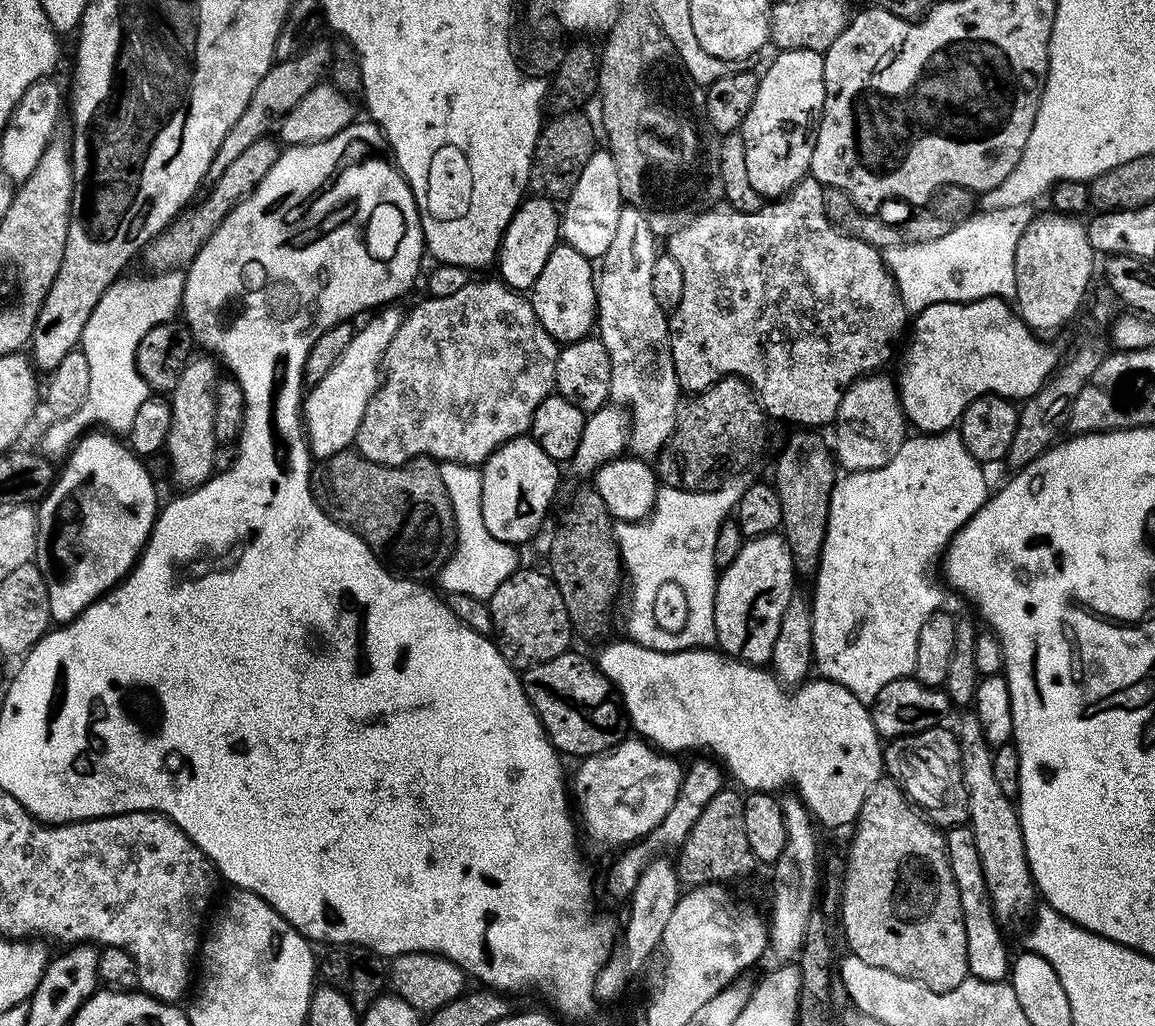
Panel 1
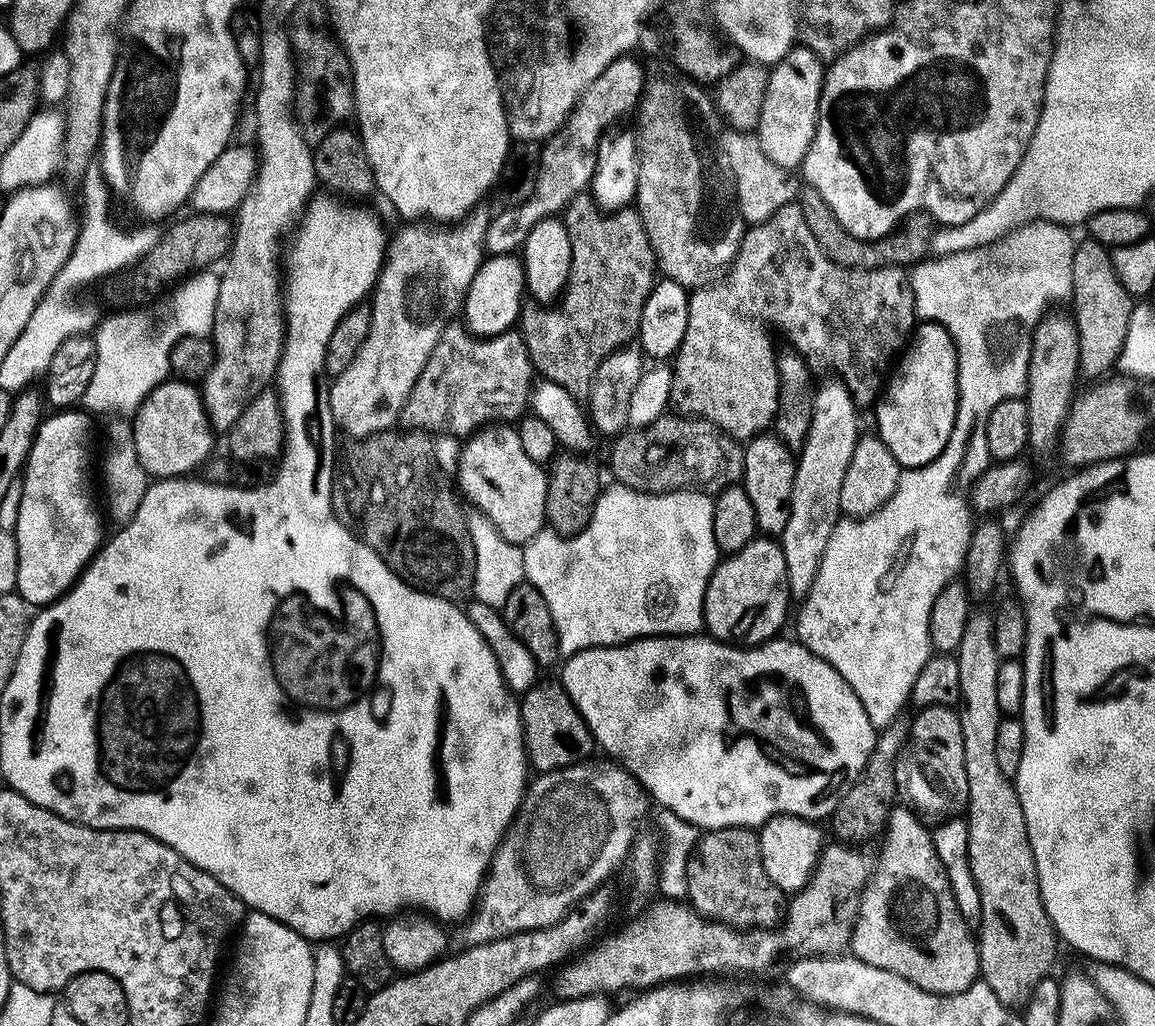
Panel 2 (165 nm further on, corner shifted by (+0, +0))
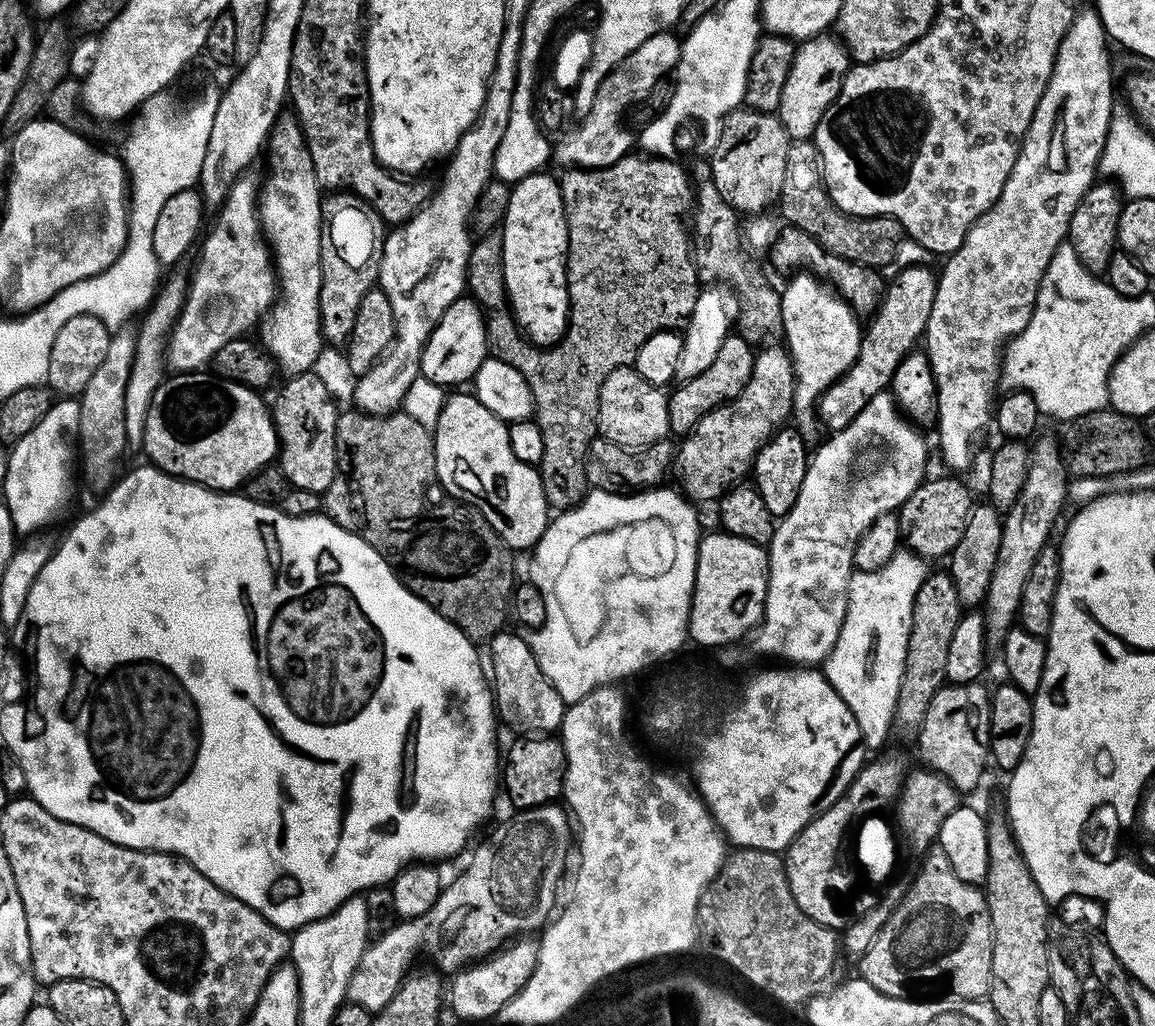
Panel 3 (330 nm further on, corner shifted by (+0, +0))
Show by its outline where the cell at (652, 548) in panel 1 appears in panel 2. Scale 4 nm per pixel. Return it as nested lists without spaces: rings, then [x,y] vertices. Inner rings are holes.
[[[613,483],[611,487],[601,491],[590,522],[575,536],[561,536],[545,526],[523,545],[524,575],[550,606],[564,658],[590,647],[630,644],[646,636],[691,636],[704,628],[706,586],[722,556],[714,542],[713,497],[703,490],[635,492],[624,484]],[[566,542],[576,546],[572,550],[576,562],[570,574],[568,548],[552,548],[566,546]]]

